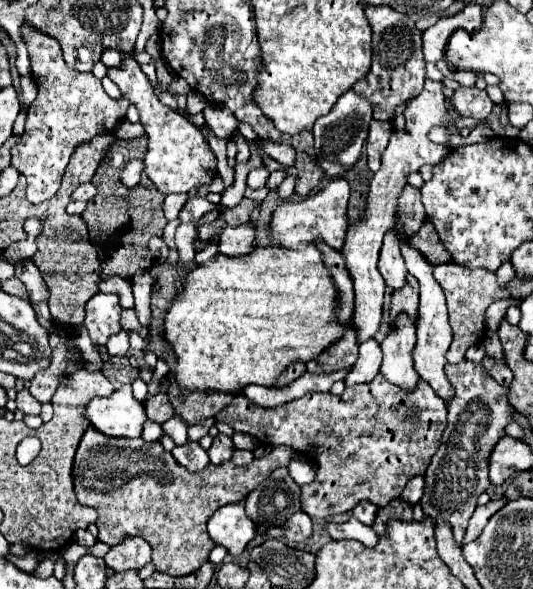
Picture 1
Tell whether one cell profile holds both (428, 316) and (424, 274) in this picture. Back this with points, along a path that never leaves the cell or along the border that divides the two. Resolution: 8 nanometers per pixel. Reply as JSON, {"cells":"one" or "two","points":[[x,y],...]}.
{"cells":"one","points":[[429,295]]}

